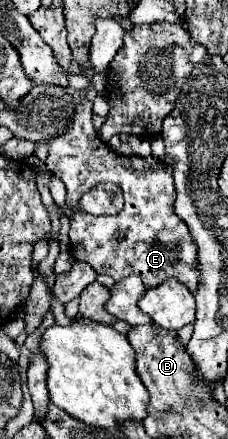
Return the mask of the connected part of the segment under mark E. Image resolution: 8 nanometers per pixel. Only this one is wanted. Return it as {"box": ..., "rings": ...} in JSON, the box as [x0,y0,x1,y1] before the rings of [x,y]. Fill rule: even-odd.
{"box":[46,98,200,292],"rings":[[[84,98],[74,110],[72,126],[64,134],[50,138],[46,166],[54,176],[58,176],[66,184],[66,207],[73,212],[70,218],[70,246],[72,246],[70,252],[74,260],[88,262],[98,274],[108,274],[114,280],[122,280],[130,274],[136,274],[142,278],[146,288],[156,288],[164,280],[176,278],[178,282],[188,286],[190,292],[196,292],[200,284],[200,272],[196,268],[196,244],[192,244],[192,234],[188,232],[188,226],[174,214],[176,190],[172,180],[172,168],[168,164],[156,160],[154,156],[142,158],[142,156],[122,156],[114,152],[106,142],[100,140],[98,132],[94,130],[92,102]],[[100,182],[114,182],[122,186],[126,204],[120,214],[94,216],[76,208],[76,200],[80,200],[84,192],[88,192]]]}

